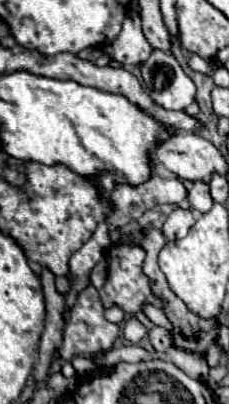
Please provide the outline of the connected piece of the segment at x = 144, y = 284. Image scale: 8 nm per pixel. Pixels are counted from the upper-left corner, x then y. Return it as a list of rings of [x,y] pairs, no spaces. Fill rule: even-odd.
[[[112,243],[104,251],[104,257],[108,261],[108,275],[106,275],[106,281],[104,281],[102,289],[98,289],[98,295],[100,295],[100,301],[102,301],[104,309],[116,305],[126,315],[138,315],[142,311],[144,303],[150,303],[150,305],[154,305],[158,309],[164,307],[164,301],[152,293],[152,281],[142,273],[142,261],[146,257],[146,251],[140,245]]]

